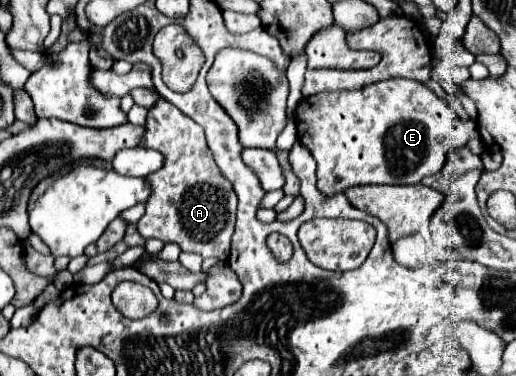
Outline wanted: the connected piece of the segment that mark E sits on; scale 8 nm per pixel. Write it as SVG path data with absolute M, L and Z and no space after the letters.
M406 78L374 82L352 92L320 92L308 96L296 108L296 128L300 142L312 152L318 164L318 190L324 194L336 194L356 184L418 184L424 176L440 172L446 156L454 148L462 148L478 136L476 122L458 122L448 102L438 98L426 84Z

